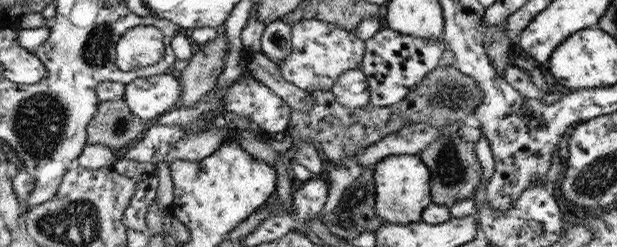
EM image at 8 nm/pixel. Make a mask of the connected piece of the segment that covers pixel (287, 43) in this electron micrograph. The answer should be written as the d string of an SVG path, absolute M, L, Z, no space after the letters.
M274 20L265 25L264 34L260 40L261 53L276 65L282 63L284 57L288 57L292 53L291 27L290 24L281 20Z

